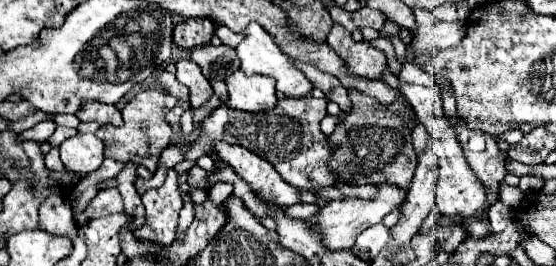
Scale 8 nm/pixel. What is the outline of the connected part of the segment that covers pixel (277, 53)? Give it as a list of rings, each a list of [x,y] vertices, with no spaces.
[[[250,23],[248,25],[246,39],[236,47],[236,51],[238,51],[238,57],[242,61],[240,69],[246,75],[268,75],[268,77],[274,77],[276,85],[278,85],[278,91],[284,93],[286,97],[302,97],[302,95],[308,95],[314,89],[314,85],[306,79],[306,75],[298,67],[294,67],[290,57],[274,43],[272,35],[266,33],[258,23]]]

